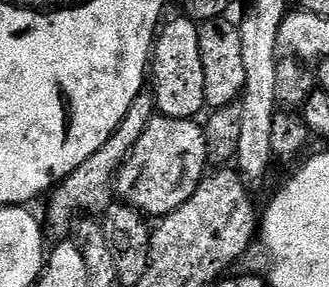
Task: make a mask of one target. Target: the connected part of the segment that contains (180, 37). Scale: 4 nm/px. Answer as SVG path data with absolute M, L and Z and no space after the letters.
M186 17L166 23L158 32L149 60L149 83L155 86L155 106L158 114L168 119L195 119L207 102L199 48L199 24Z

